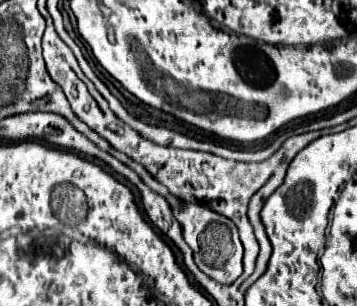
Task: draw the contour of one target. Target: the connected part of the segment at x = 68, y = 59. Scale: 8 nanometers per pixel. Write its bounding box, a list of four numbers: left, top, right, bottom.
[44,18,280,228]

